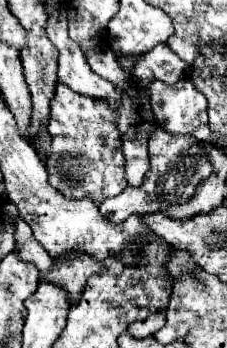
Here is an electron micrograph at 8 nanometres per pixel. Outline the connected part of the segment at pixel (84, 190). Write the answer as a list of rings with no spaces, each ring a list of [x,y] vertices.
[[[62,82],[56,86],[48,122],[52,152],[50,160],[46,160],[46,170],[50,184],[64,196],[74,200],[90,198],[94,200],[94,204],[102,204],[104,198],[116,196],[128,186],[124,176],[126,158],[122,152],[122,140],[114,116],[116,108],[108,106],[108,100],[94,100],[76,94]]]

